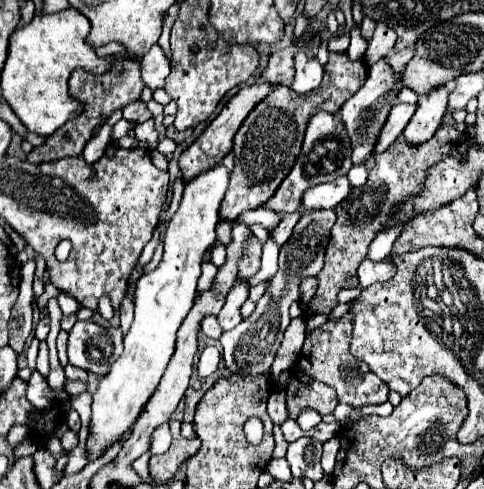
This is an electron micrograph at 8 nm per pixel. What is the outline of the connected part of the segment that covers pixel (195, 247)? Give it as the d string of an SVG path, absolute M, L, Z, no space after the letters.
M216 164L184 184L180 206L166 228L162 262L154 272L138 280L134 302L136 314L128 334L124 336L124 352L110 364L110 372L100 380L98 390L94 392L86 438L88 462L100 458L110 446L122 440L160 384L160 378L174 354L176 332L194 306L198 284L196 274L200 276L202 254L216 242L214 230L218 224L218 208L228 188L228 178L228 170L222 164Z

